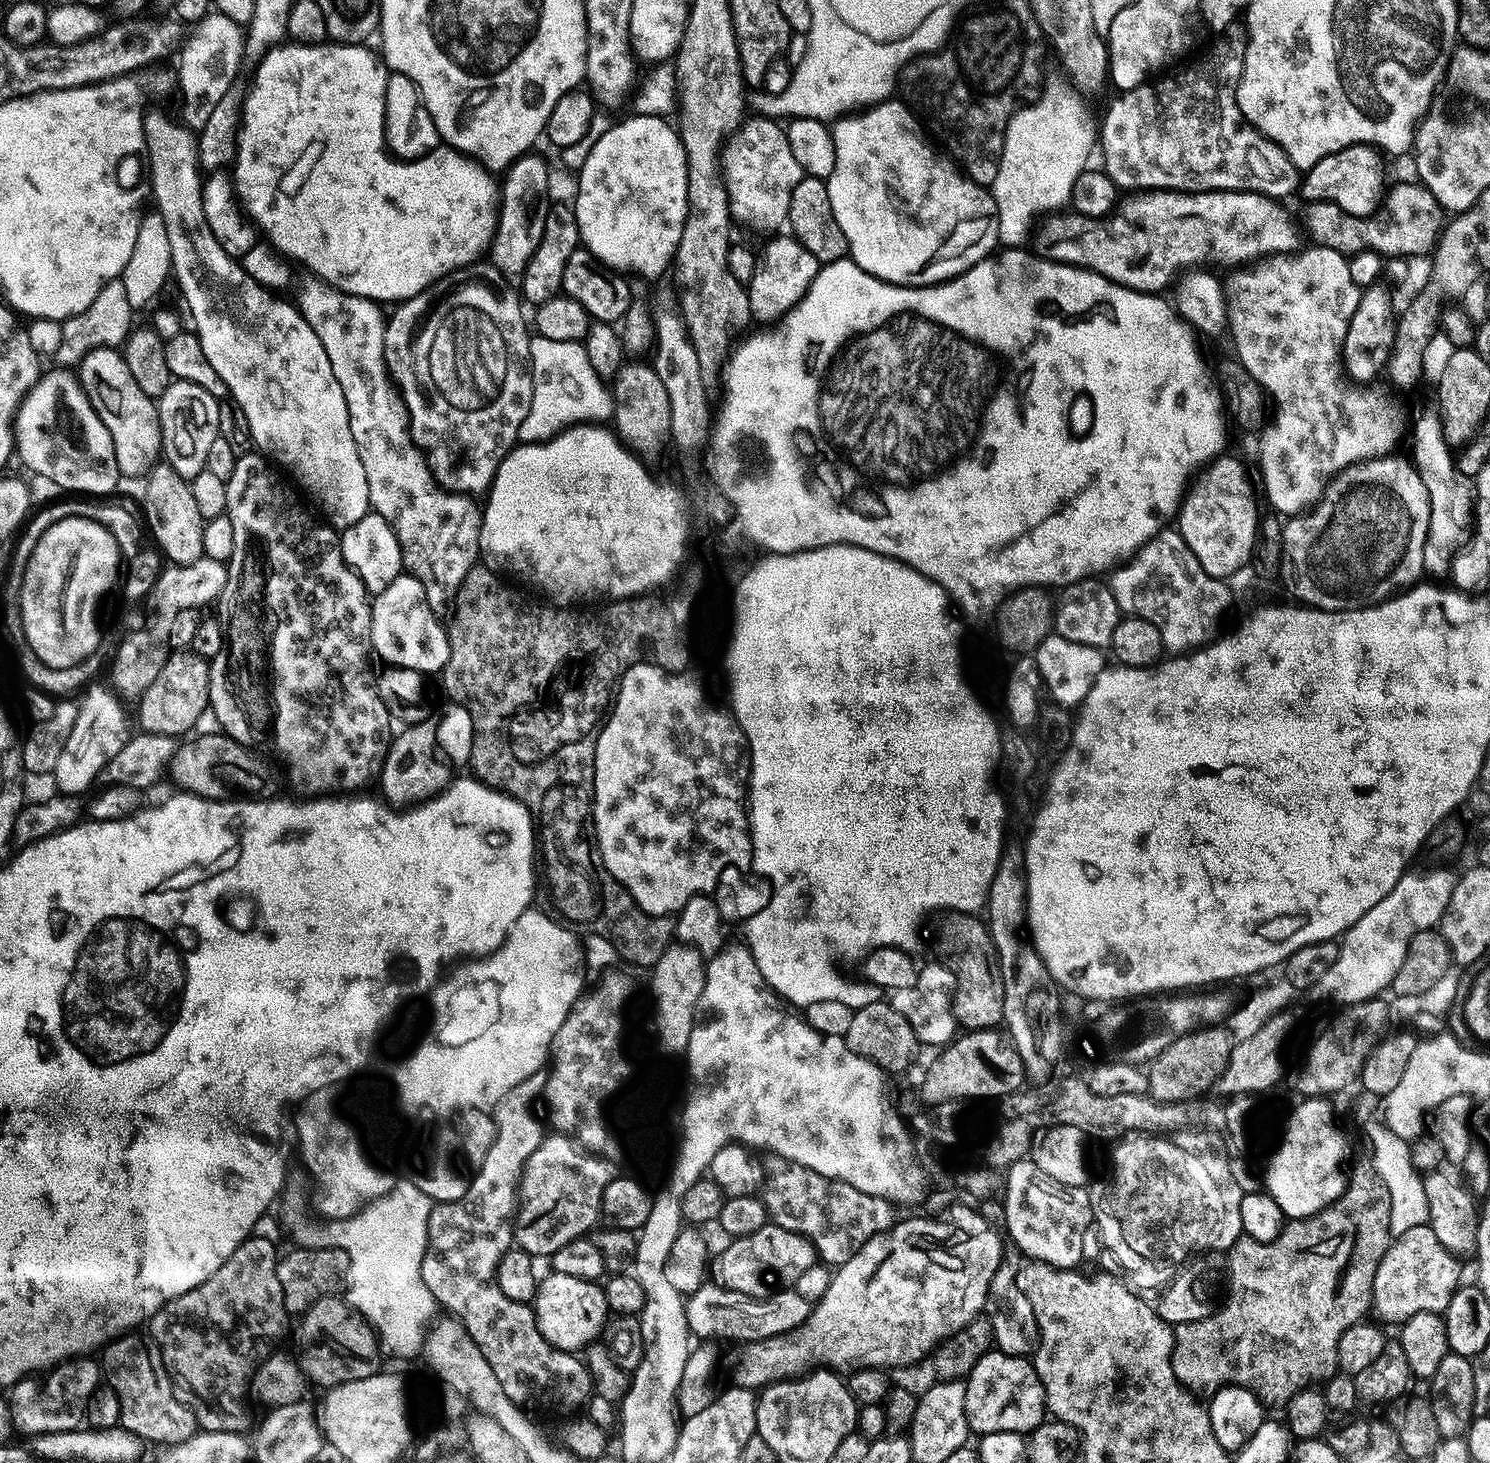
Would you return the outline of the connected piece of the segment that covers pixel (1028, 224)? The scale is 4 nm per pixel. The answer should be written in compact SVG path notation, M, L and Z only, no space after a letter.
M1067 91L1056 96L1043 95L1035 104L1021 108L1004 129L998 178L994 178L990 186L992 197L996 199L1001 245L1027 245L1033 231L1032 223L1043 212L1052 214L1063 209L1060 207L1071 201L1078 174L1089 167L1088 155L1094 152L1098 136L1093 125L1092 128L1088 125L1088 114L1080 102L1081 97Z

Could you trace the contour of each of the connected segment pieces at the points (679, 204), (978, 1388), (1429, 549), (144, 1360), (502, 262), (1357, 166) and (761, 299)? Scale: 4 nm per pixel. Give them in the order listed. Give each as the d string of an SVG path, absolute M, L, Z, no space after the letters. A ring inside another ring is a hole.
M629 115L629 120L618 119L611 125L611 128L605 132L598 142L594 143L594 148L587 155L586 160L582 163L578 171L580 181L576 184L576 200L574 199L574 207L576 209L576 217L578 218L578 230L580 231L580 243L583 247L588 248L599 258L604 265L621 274L635 274L644 276L649 282L655 281L655 276L660 276L664 271L673 267L676 259L676 249L674 247L674 237L677 235L678 221L681 219L681 210L688 207L688 167L686 166L686 154L684 147L680 141L679 131L675 127L672 128L667 124L668 120L663 116L639 116Z
M990 1350L985 1354L980 1361L974 1366L974 1370L968 1373L966 1377L966 1400L965 1400L965 1414L968 1418L968 1427L973 1433L985 1436L986 1434L998 1434L999 1432L1018 1432L1027 1434L1037 1428L1038 1425L1043 1424L1046 1419L1046 1405L1044 1403L1044 1387L1036 1373L1036 1365L1031 1359L1022 1356L1011 1356L1010 1354L1002 1353L997 1350Z
M1424 412L1417 418L1410 456L1420 471L1422 486L1426 486L1426 494L1430 498L1430 526L1426 530L1426 546L1422 550L1424 570L1429 577L1444 578L1451 573L1452 559L1470 539L1470 529L1474 524L1474 480L1457 468L1453 449L1444 440L1441 417L1432 412Z
M140 1334L117 1336L115 1340L109 1340L102 1349L102 1355L104 1355L102 1376L112 1387L114 1394L118 1394L120 1403L119 1427L136 1435L141 1442L149 1440L152 1444L158 1444L157 1446L186 1442L197 1431L196 1416L174 1394L172 1380L168 1376L168 1371L164 1369L162 1354L156 1341L147 1335L144 1335L145 1337L136 1335Z
M522 154L512 161L503 173L504 184L498 188L498 215L496 232L490 245L490 262L503 276L523 276L538 242L542 242L542 226L546 226L546 214L550 207L548 200L548 164L540 156Z
M1371 144L1346 146L1346 150L1338 150L1322 158L1322 162L1303 173L1299 195L1304 195L1305 201L1317 204L1340 204L1342 210L1351 216L1370 216L1376 211L1385 191L1384 164L1380 159L1381 153Z
M785 234L774 237L765 246L764 256L762 252L754 270L754 278L746 286L753 317L757 321L764 320L760 322L774 322L781 316L787 316L788 311L806 294L821 267L820 260L814 258L806 246L799 244L795 236Z

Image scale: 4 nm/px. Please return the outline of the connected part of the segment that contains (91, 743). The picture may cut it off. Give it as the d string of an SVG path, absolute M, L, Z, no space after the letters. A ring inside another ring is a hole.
M91 683L84 691L83 698L79 699L78 717L75 718L74 729L66 740L66 745L62 748L61 757L52 773L52 779L57 786L55 788L63 795L79 796L78 794L87 793L92 782L103 773L105 766L110 758L114 758L122 750L132 734L128 728L128 718L121 702L102 684Z

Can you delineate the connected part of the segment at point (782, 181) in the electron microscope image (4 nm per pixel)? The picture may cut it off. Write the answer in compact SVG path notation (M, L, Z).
M772 118L745 119L728 138L722 153L724 181L728 187L728 209L733 217L756 228L783 225L790 210L790 194L805 175L787 142L783 127Z

